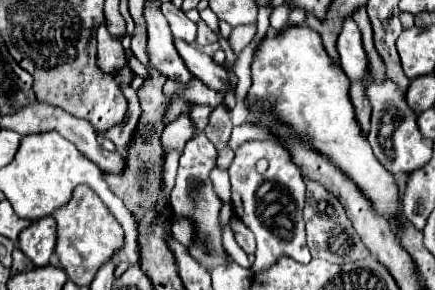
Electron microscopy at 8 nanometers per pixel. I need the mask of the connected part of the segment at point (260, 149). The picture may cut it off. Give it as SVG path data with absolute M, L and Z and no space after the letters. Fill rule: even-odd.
M248 140L236 150L236 158L230 166L230 182L232 182L232 200L236 204L236 216L254 232L258 242L252 272L258 274L270 268L270 264L274 264L274 260L280 260L282 256L292 258L300 264L308 264L310 250L306 246L306 232L302 220L306 186L290 154L282 150L282 146L278 146L276 142ZM260 158L266 158L270 162L266 174L258 174L254 168Z

